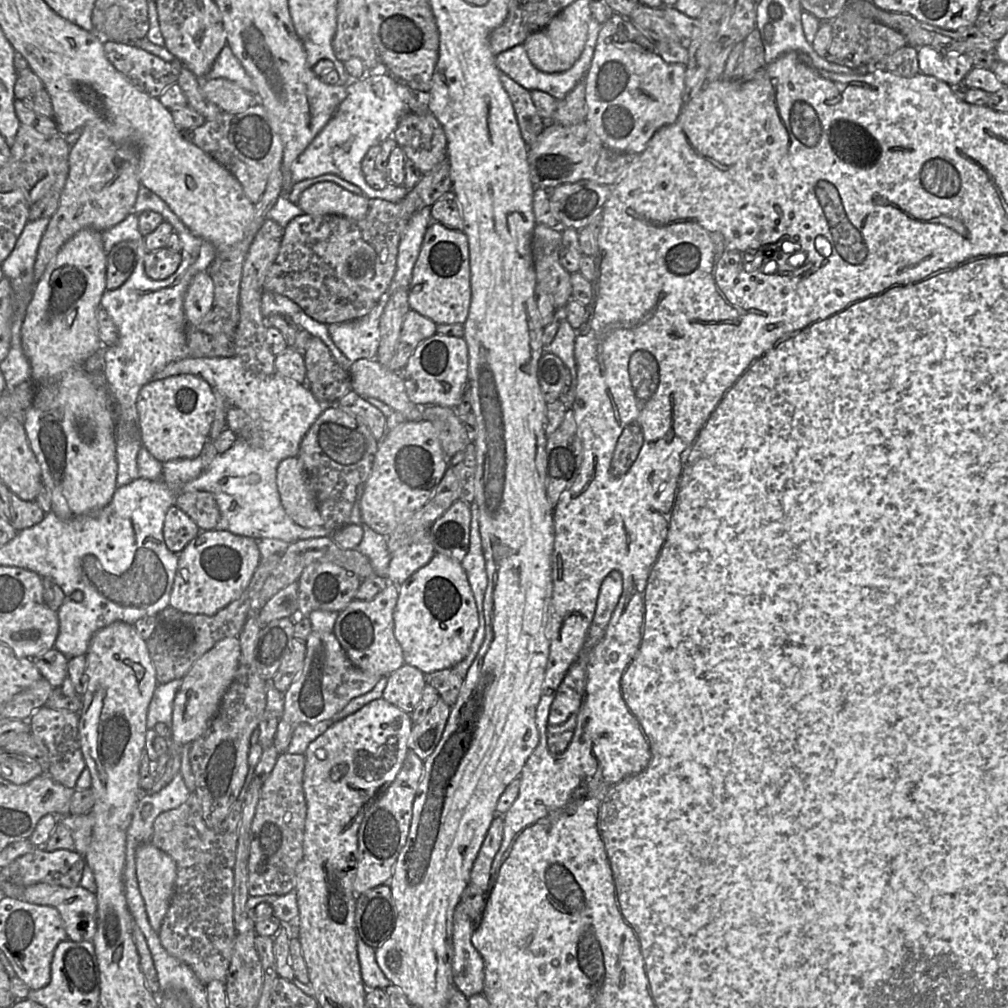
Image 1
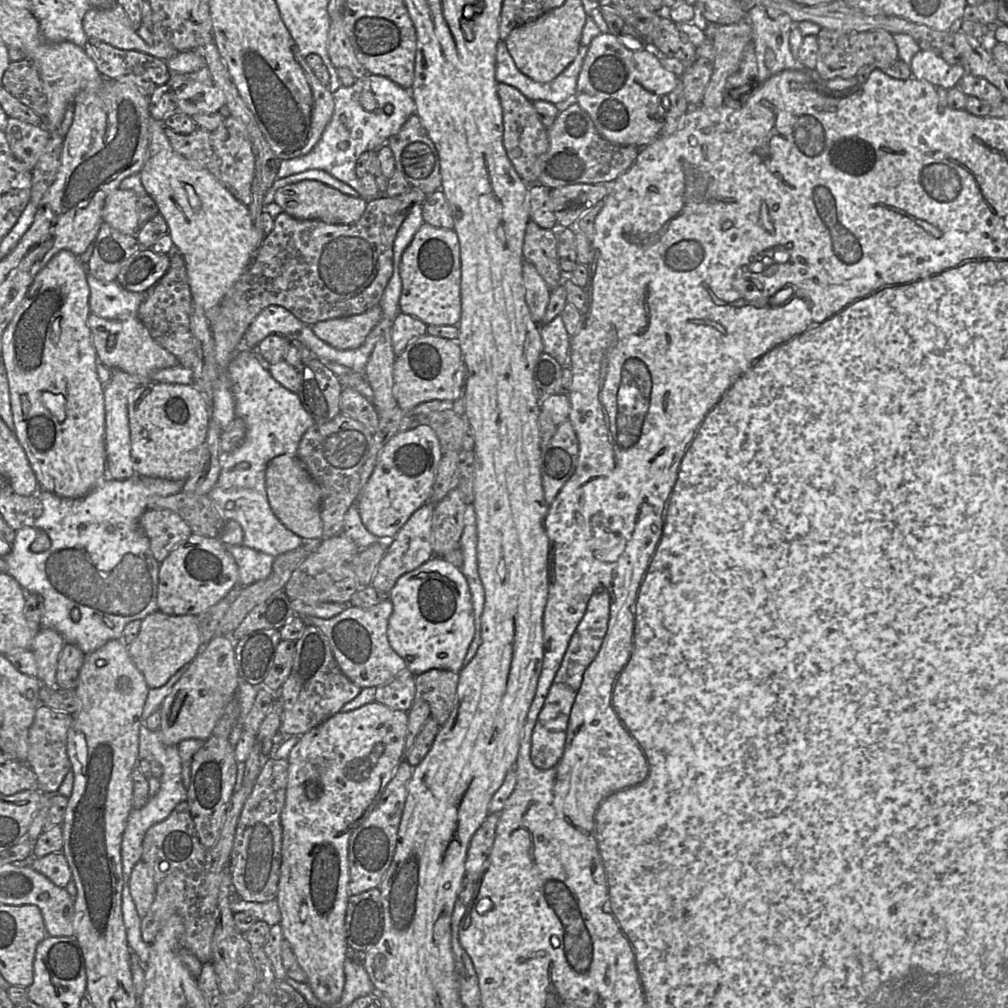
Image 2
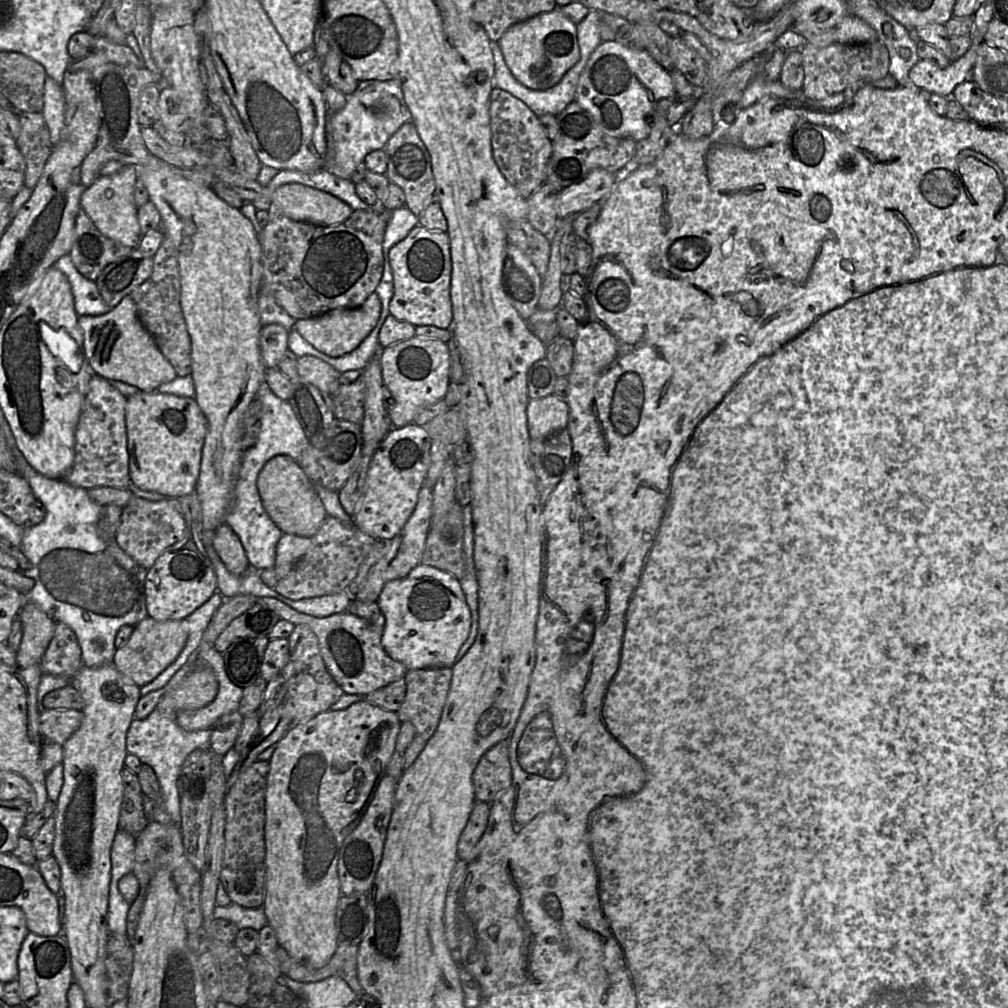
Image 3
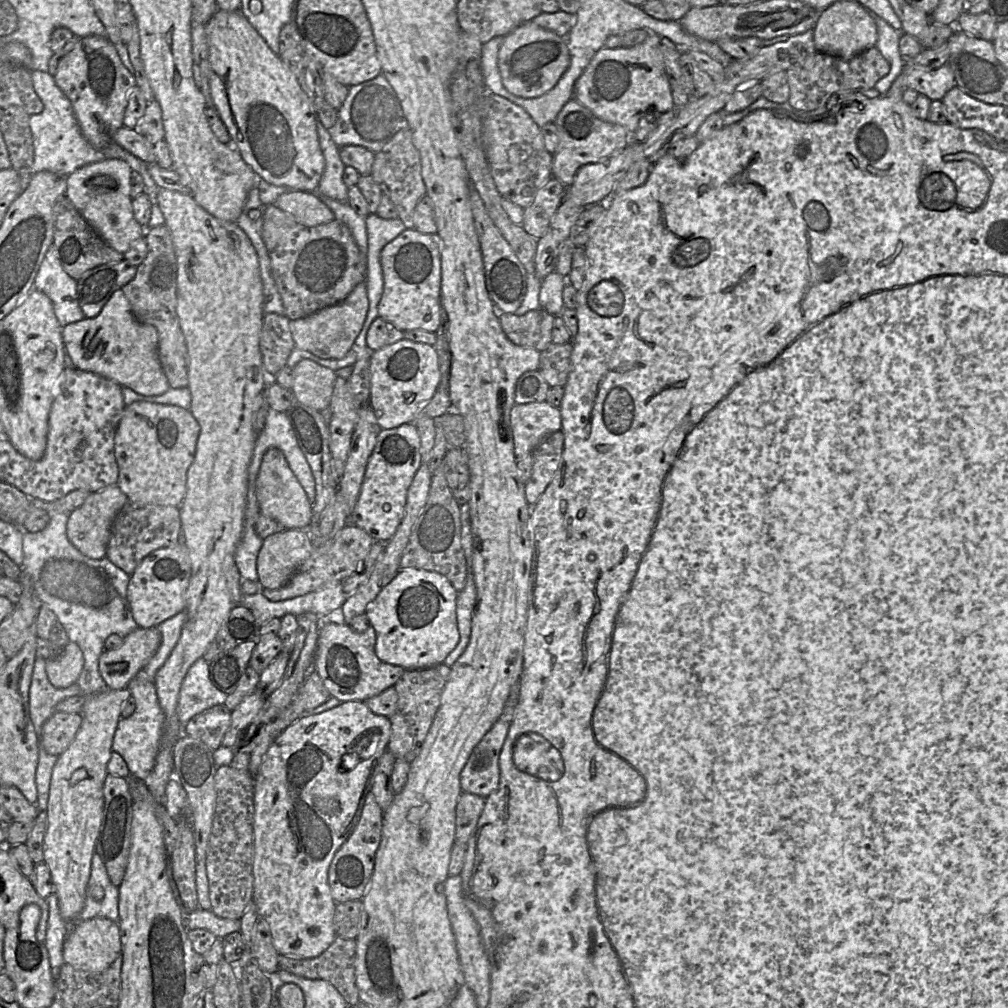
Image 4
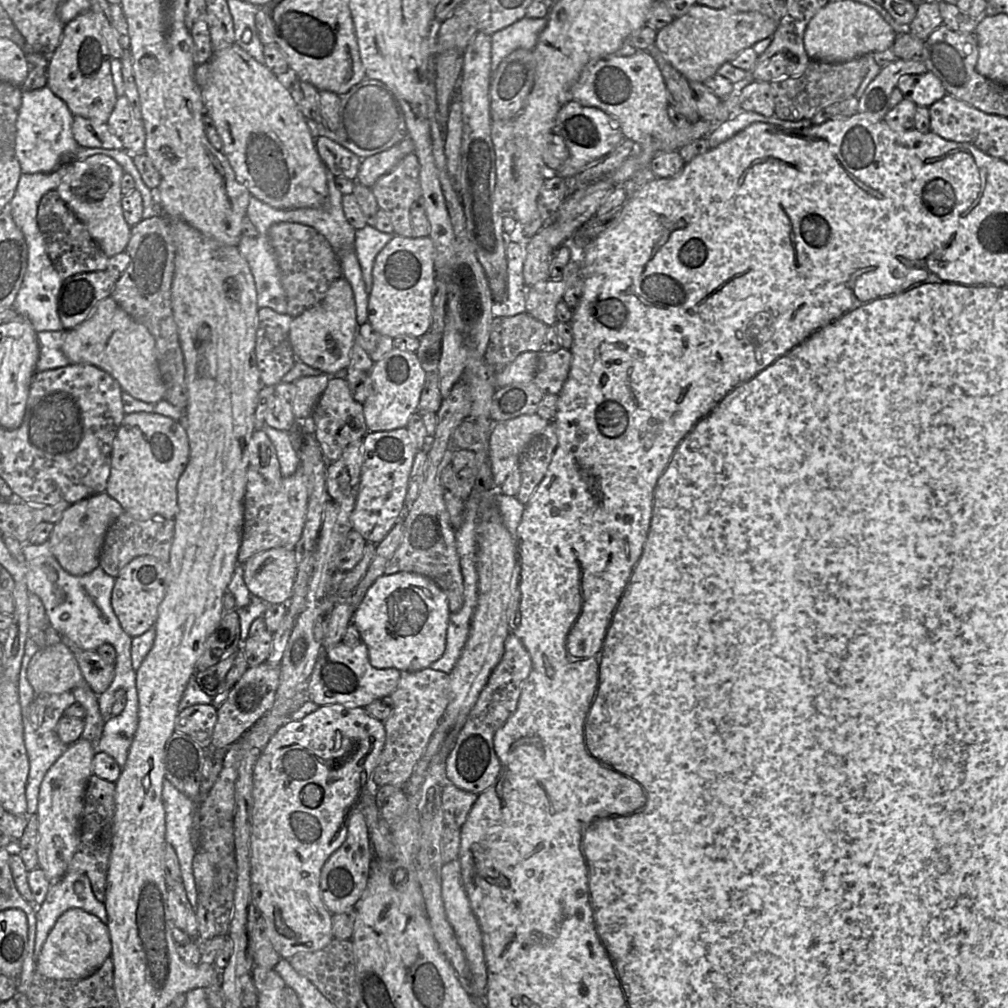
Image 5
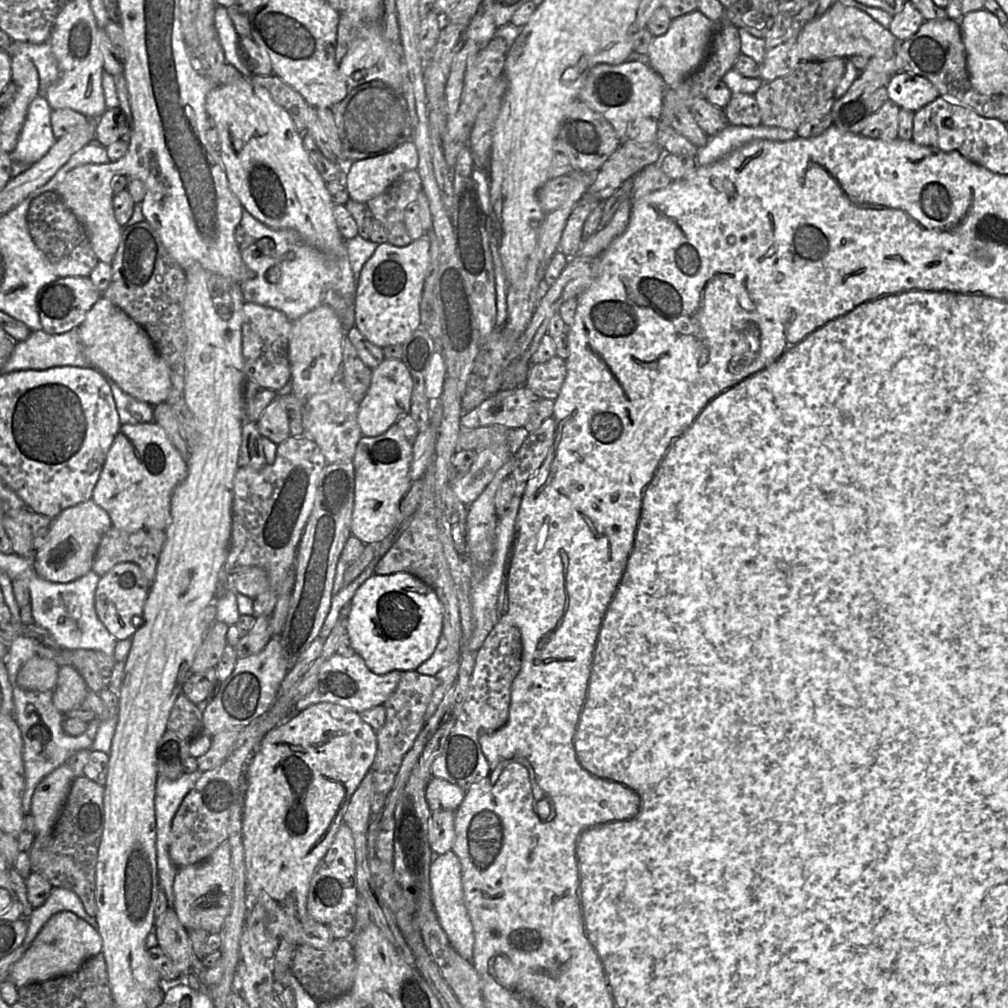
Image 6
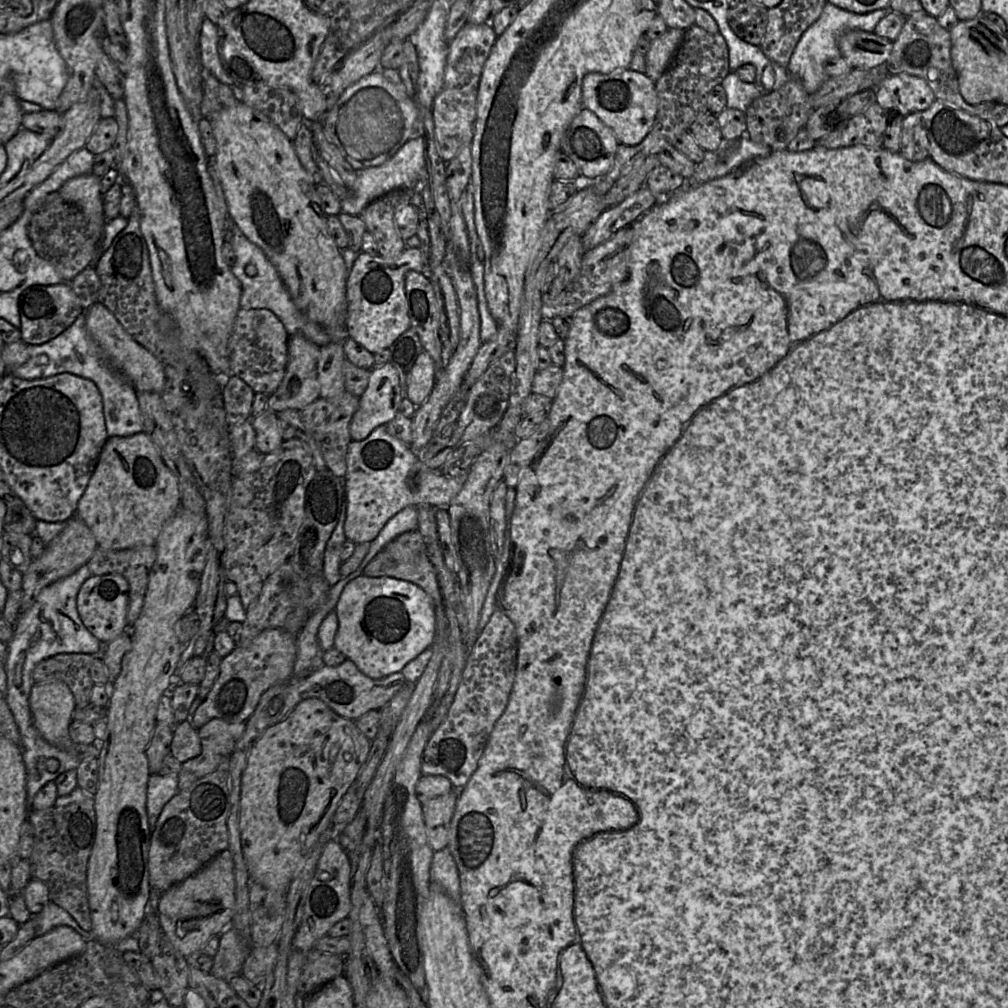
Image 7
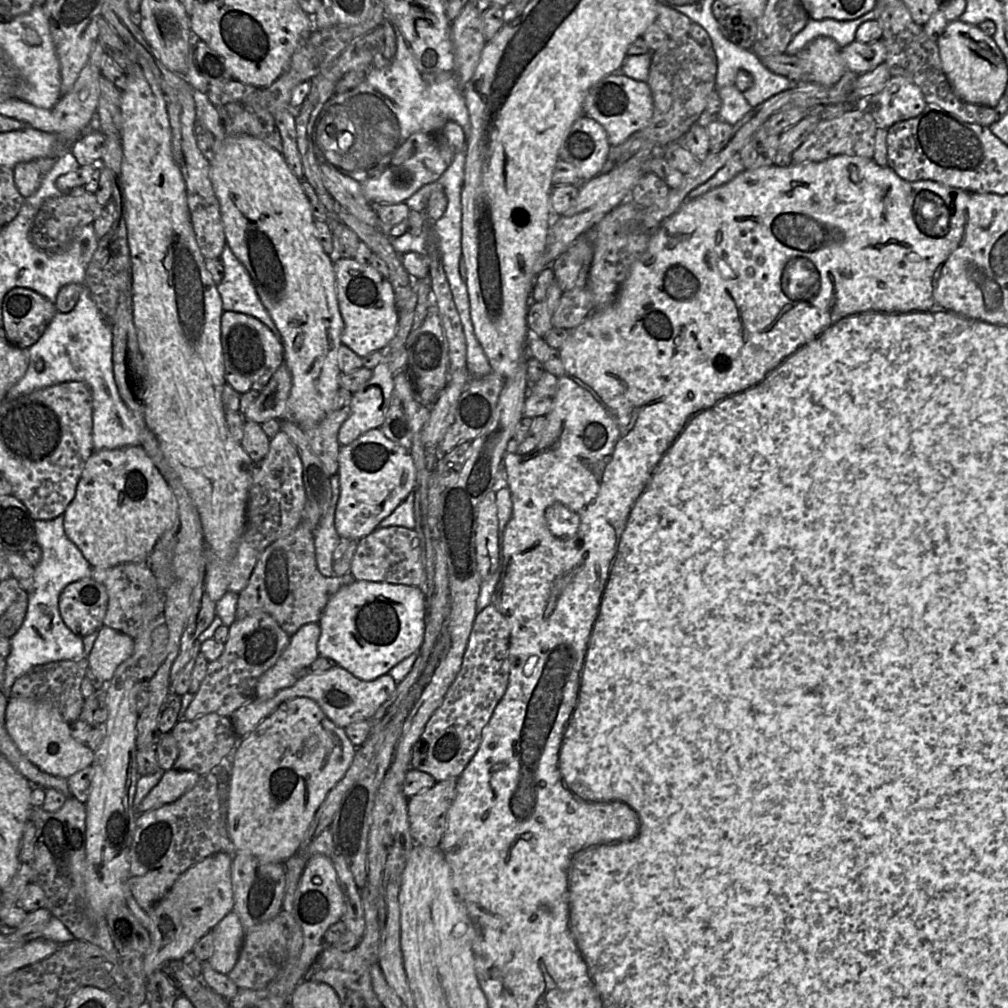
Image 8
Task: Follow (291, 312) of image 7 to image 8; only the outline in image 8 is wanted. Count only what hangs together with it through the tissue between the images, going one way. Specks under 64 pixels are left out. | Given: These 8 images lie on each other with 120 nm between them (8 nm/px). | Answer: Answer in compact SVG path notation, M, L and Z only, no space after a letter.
M227 245L219 258L224 267L224 276L217 288L224 311L250 315L260 320L276 336L279 336L279 332L262 304L247 270Z

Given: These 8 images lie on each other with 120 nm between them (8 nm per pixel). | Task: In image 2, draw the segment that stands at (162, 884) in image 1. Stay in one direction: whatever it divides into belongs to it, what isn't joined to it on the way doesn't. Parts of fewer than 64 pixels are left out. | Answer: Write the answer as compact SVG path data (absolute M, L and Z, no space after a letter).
M139 860L131 872L129 888L137 911L143 918L148 913L156 895L153 868Z

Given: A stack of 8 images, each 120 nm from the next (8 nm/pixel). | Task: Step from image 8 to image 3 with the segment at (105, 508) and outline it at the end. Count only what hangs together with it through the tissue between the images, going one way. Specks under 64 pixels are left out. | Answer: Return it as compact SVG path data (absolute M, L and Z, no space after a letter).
M158 390L126 397L126 432L130 480L138 488L179 499L194 492L199 477L207 419L195 398L160 393Z

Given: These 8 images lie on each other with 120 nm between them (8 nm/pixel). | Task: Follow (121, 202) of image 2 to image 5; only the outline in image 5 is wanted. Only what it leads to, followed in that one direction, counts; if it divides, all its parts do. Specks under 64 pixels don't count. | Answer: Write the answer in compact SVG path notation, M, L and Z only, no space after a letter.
M97 154L84 160L74 160L65 169L57 193L84 224L92 239L104 254L110 258L125 252L131 236L131 227L123 217L121 206L121 178L123 168L112 158Z

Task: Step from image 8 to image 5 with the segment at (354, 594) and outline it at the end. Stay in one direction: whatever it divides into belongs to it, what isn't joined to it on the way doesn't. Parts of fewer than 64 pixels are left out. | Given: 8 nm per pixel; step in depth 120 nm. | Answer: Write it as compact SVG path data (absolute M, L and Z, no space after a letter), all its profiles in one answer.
M398 572L383 575L374 582L356 609L352 623L368 648L369 662L374 668L414 672L430 667L443 655L450 615L446 594L432 580L415 573Z

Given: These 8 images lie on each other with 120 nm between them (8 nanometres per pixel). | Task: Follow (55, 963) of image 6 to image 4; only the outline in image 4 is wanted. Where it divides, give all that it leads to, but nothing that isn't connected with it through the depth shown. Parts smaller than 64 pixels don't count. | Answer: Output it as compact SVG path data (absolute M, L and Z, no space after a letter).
M104 917L77 920L69 926L63 945L65 964L101 972L121 954L121 934L116 922Z

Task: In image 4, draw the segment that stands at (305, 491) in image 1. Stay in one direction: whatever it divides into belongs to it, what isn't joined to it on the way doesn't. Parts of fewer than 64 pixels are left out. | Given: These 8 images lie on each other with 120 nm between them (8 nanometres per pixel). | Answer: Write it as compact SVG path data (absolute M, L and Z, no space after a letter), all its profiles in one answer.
M269 448L263 455L255 481L255 493L261 514L278 522L285 530L305 530L312 525L314 521L312 502L279 449Z

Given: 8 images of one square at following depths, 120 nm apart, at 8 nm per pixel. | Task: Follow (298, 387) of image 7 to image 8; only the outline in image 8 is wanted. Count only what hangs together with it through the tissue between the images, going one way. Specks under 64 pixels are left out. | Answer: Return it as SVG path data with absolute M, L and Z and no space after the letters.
M283 363L243 413L246 421L261 424L269 419L291 419L287 405L291 387L292 376Z

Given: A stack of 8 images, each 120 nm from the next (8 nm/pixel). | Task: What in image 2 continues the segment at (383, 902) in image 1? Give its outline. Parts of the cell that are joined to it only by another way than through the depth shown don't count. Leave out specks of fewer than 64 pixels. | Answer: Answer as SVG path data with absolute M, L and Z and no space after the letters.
M373 888L357 895L350 895L348 899L346 915L345 915L345 933L346 941L349 946L349 951L353 950L361 955L361 962L363 963L363 953L373 947L381 938L384 930L384 912L381 901L380 889Z

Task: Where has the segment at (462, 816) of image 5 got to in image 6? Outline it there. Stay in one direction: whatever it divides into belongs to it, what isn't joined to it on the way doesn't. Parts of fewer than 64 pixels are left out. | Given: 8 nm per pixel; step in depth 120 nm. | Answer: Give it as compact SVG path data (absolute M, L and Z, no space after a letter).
M432 778L425 787L425 797L432 811L456 811L462 804L466 791L455 783Z

